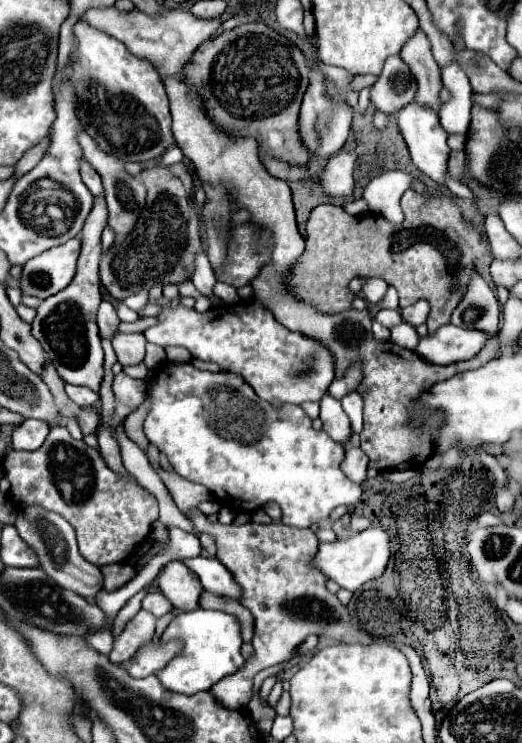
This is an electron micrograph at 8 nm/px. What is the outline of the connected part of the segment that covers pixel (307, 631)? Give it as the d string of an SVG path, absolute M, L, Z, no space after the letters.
M189 510L187 518L199 534L209 534L217 544L217 560L221 560L241 584L245 604L255 616L255 636L253 636L253 656L245 662L241 670L217 682L211 692L223 706L239 710L247 706L253 696L253 678L263 668L275 666L289 660L291 652L305 642L307 636L327 636L339 642L359 642L371 644L373 638L365 632L353 628L347 608L339 602L335 594L327 590L327 576L313 566L319 540L311 528L297 530L281 522L273 524L229 524L209 522L199 510Z

